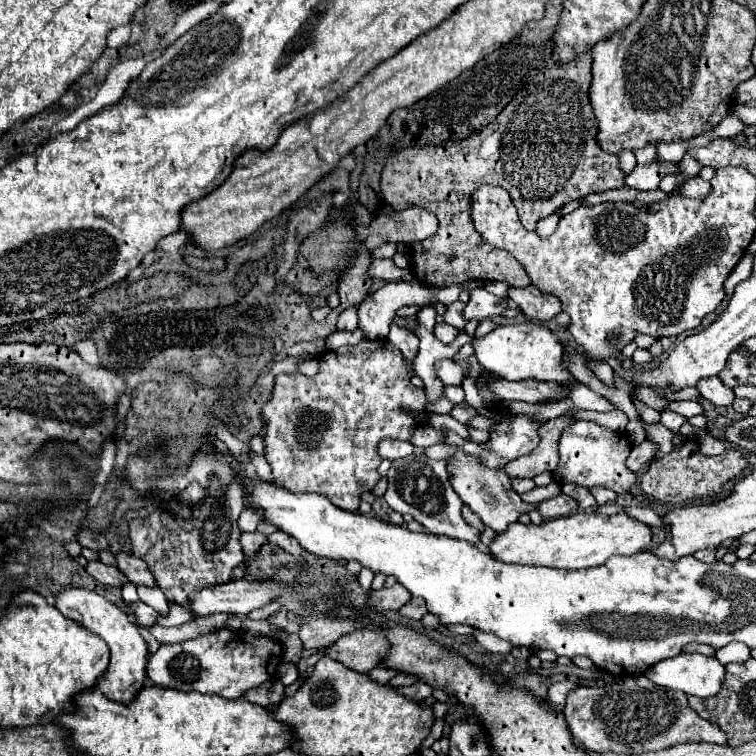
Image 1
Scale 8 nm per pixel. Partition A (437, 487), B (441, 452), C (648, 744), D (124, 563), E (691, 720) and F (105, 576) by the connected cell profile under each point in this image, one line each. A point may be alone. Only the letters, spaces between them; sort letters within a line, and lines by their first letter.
A
B
C E
D
F

